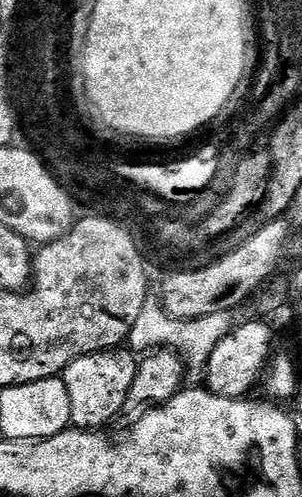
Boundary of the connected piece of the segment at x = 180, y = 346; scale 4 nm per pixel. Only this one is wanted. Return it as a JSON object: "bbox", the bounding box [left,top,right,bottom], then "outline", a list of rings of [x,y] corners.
{"bbox":[129,301,233,373],"outline":[[[148,301],[137,313],[137,322],[133,324],[129,347],[132,352],[150,352],[152,349],[166,349],[182,356],[186,364],[186,370],[193,373],[206,372],[207,362],[213,353],[213,349],[224,337],[233,330],[232,316],[224,313],[221,315],[210,315],[200,319],[174,319],[165,313],[162,302]]]}

